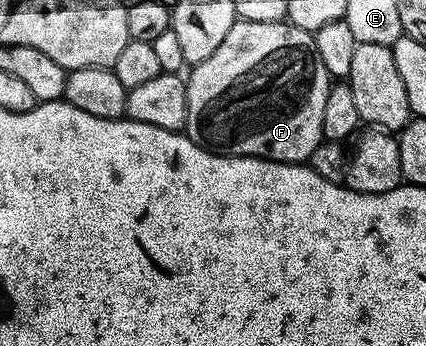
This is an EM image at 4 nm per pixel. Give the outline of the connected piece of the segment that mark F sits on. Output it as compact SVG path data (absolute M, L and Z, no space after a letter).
M237 19L230 34L222 38L218 50L206 62L191 65L187 73L186 134L200 148L222 156L253 156L259 160L276 160L280 164L304 164L311 161L314 150L324 140L322 114L330 77L322 58L318 58L313 33L284 20L250 22Z

